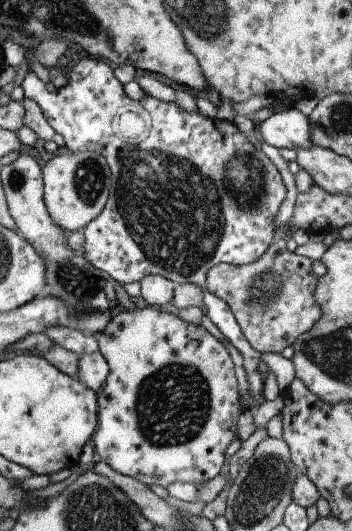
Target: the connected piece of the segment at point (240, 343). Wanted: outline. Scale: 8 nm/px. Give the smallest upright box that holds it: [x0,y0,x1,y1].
[21,56,285,412]

